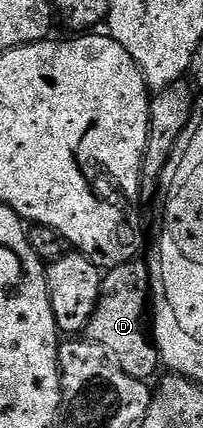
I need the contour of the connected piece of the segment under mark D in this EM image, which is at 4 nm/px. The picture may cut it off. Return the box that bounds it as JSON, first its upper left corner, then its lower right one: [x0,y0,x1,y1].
[86,261,162,381]

